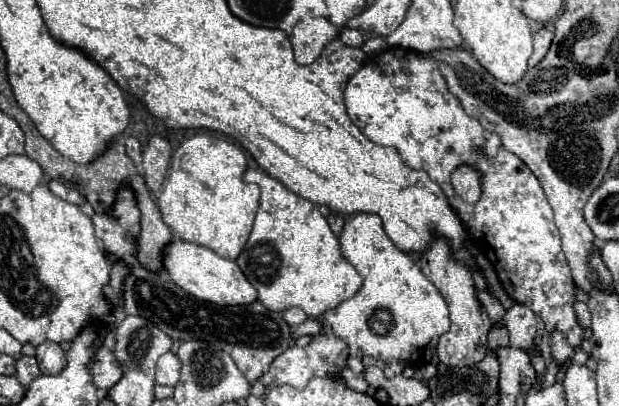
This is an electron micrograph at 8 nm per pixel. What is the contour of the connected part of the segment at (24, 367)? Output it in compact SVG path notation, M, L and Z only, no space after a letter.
M18 357L16 359L16 379L26 387L30 385L30 381L33 381L36 377L41 375L41 371L37 360L34 357Z

